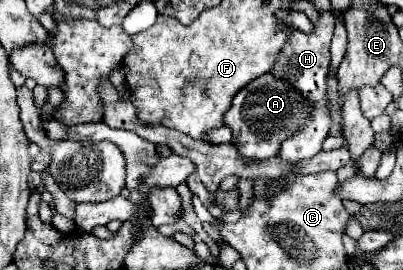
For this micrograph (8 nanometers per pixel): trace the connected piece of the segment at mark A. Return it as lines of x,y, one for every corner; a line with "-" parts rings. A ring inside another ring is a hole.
267,73
251,81
251,85
245,85
235,95
235,101
225,113
223,123
233,131
231,145
235,145
243,157
251,161
263,161
275,157
281,149
281,143
303,129
303,121
307,121
307,117
311,117
311,105
307,105
307,101
303,101
303,97
299,97
299,93
295,93
287,81
279,81

